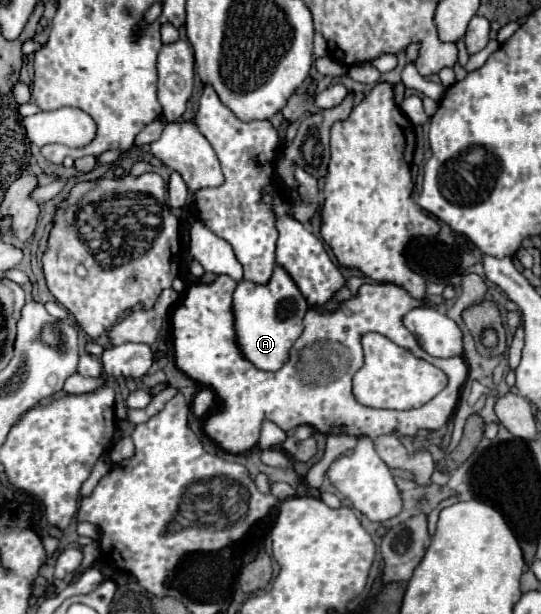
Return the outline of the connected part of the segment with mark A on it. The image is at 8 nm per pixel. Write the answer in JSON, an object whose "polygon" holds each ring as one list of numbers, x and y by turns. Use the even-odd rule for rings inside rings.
{"polygon":[[276,265,268,283,252,283,240,281,234,291,234,319,238,331,238,343,244,355,264,371,276,371,288,359,288,351,294,345,294,339,302,333,304,313,308,309,308,301,302,291,290,279,282,265]]}

